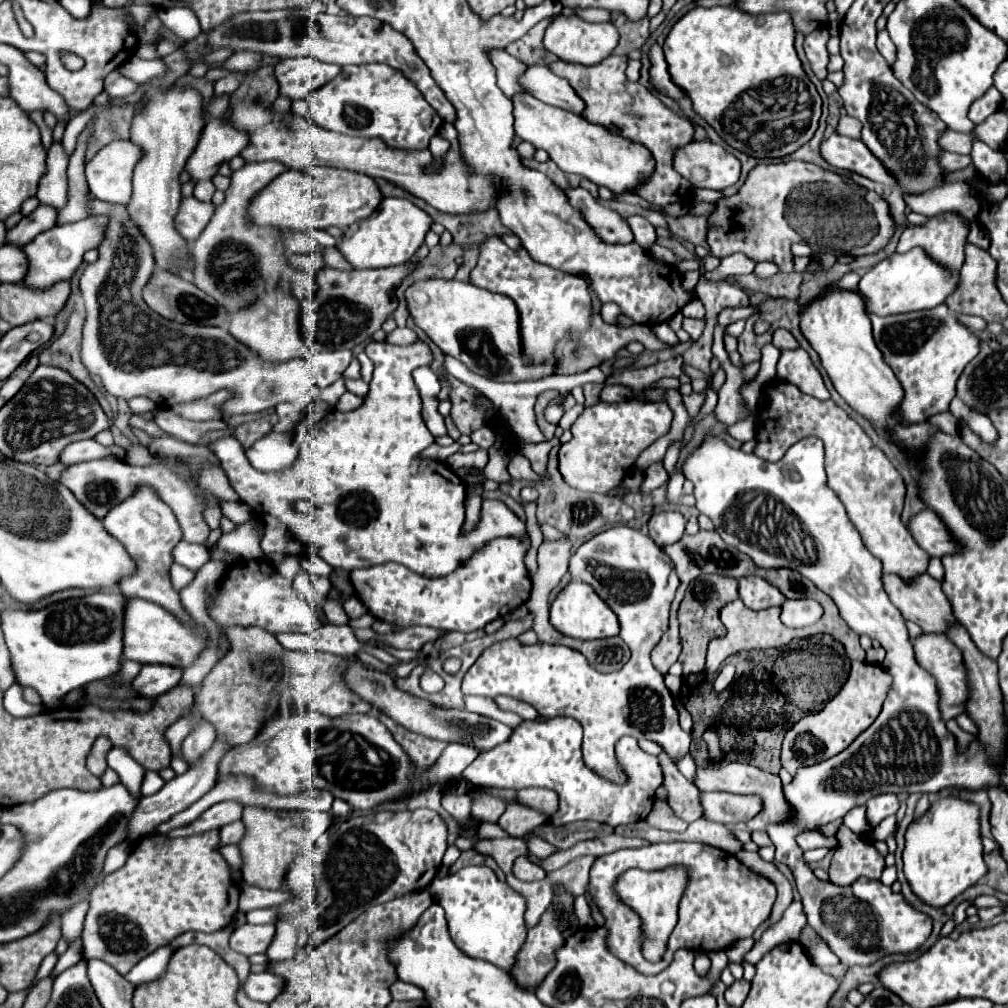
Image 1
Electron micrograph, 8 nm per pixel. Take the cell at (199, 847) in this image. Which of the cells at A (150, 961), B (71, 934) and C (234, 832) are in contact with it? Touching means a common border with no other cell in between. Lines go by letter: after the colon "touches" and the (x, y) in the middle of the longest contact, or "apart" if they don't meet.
A: touches (144, 957)
B: touches (84, 918)
C: touches (219, 838)

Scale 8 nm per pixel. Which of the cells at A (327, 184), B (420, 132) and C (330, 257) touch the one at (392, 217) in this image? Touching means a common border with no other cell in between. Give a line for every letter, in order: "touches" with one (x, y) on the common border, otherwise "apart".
A: touches (366, 217)
B: apart
C: touches (343, 257)

